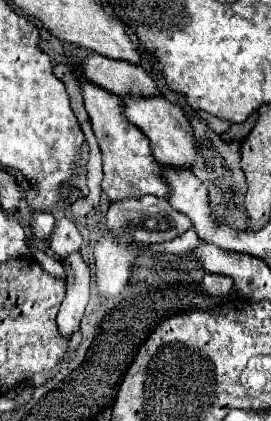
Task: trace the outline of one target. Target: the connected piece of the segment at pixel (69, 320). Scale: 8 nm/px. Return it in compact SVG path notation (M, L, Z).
M79 252L65 256L61 262L67 272L67 296L59 308L57 324L61 336L71 338L71 334L79 330L89 300L89 266Z

